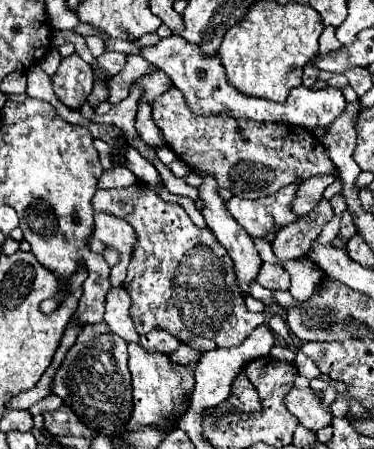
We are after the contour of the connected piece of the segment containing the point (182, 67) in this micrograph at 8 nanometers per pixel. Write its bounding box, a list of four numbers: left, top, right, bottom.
[140,35,346,131]

